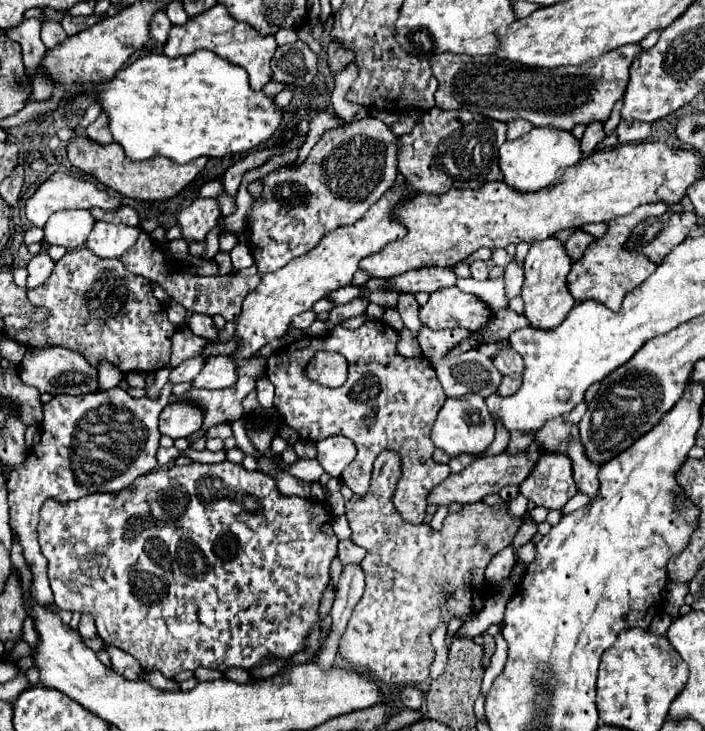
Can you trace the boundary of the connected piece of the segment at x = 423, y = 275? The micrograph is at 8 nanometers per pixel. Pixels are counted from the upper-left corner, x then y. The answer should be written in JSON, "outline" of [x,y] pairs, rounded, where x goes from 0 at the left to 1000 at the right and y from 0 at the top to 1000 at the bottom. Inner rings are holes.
{"outline":[[[594,367],[555,380],[555,394],[569,399],[617,399],[626,394],[640,394],[648,389],[648,375],[643,367]]]}

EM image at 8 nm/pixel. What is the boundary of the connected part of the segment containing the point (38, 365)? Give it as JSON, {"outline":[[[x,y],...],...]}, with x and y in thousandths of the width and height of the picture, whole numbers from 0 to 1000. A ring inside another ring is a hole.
{"outline":[[[72,473],[72,476],[41,476],[30,492],[27,514],[33,525],[52,531],[58,539],[126,539],[138,534],[138,506],[126,501],[126,495],[89,473]]]}

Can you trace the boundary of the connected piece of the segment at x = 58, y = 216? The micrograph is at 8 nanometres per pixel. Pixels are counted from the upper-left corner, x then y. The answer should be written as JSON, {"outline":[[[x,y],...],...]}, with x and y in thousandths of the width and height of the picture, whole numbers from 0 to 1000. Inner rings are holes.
{"outline":[[[126,287],[78,290],[61,312],[61,317],[64,317],[61,331],[84,334],[84,337],[92,337],[95,342],[115,339],[126,323],[126,317],[132,315],[132,306],[135,306],[135,301],[126,293]]]}

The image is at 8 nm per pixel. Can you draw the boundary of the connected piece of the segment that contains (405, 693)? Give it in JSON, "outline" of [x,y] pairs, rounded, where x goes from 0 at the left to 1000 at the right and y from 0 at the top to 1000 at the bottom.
{"outline":[[[572,938],[572,941],[569,941],[569,949],[566,949],[569,960],[572,960],[577,969],[584,971],[596,970],[601,953],[601,948],[594,944],[591,938]]]}

